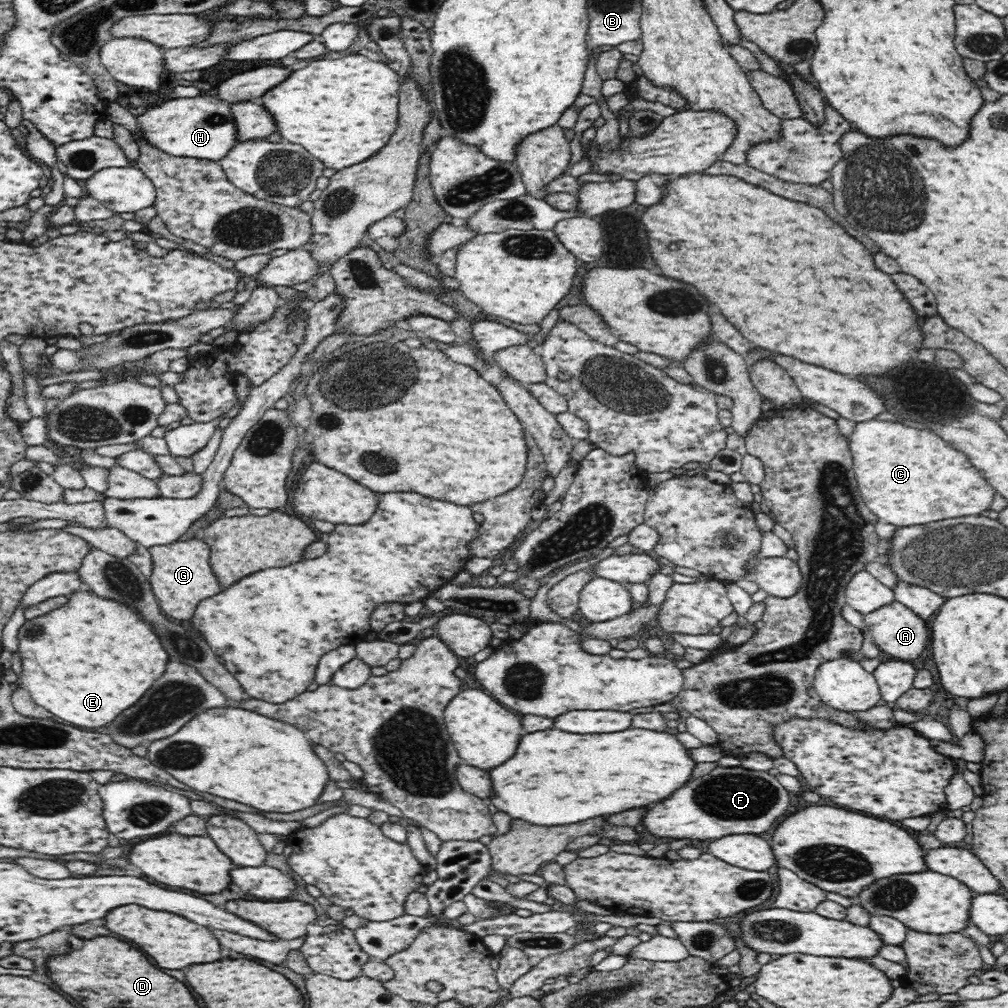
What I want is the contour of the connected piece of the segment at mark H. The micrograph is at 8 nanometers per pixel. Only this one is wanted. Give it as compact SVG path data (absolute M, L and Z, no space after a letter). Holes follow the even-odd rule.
M214 96L176 98L138 116L145 141L172 156L219 161L239 142L230 104ZM192 100L192 104L188 104Z

